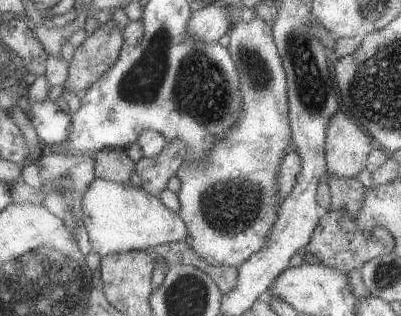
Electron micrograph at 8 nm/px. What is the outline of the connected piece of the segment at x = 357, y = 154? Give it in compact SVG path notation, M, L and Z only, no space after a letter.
M340 108L326 125L324 161L328 174L340 179L357 178L375 146L371 137Z

